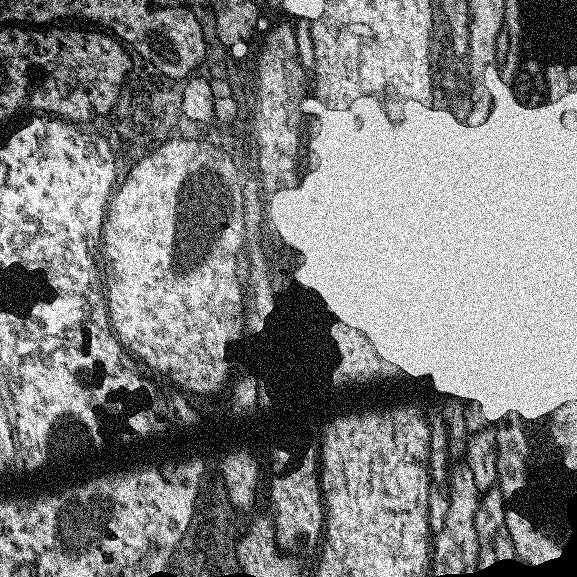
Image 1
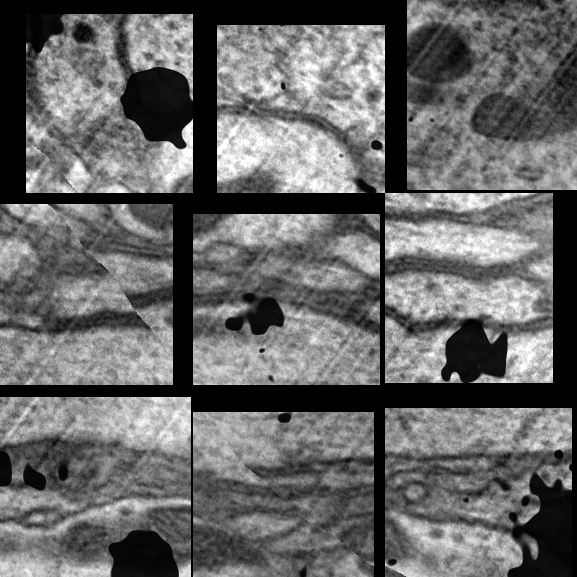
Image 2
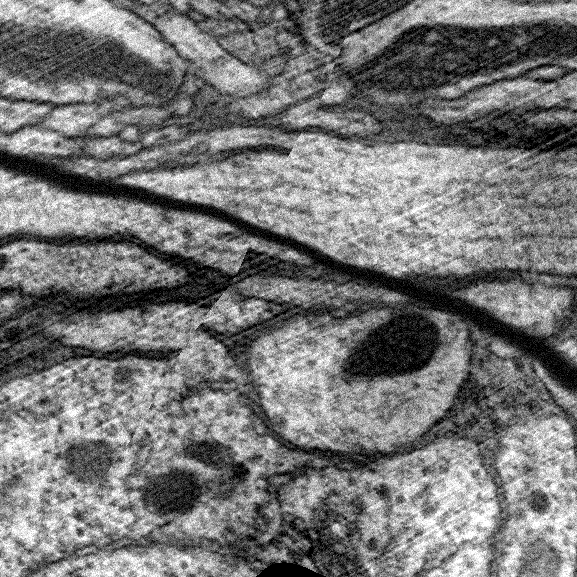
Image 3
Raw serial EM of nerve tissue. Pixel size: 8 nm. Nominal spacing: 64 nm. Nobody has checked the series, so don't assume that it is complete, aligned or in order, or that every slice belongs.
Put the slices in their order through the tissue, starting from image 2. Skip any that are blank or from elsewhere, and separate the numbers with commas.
2, 1, 3

